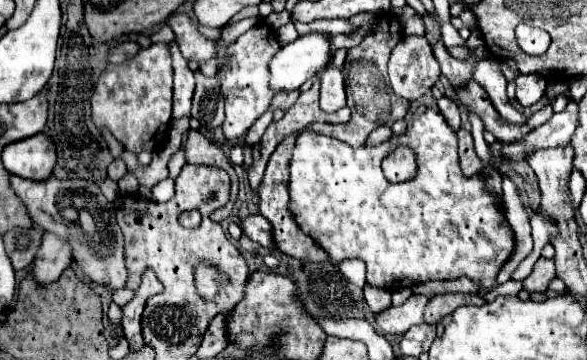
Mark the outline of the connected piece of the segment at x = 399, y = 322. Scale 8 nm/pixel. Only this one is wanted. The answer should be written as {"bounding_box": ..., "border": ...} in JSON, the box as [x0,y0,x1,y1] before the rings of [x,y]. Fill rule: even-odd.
{"bounding_box":[376,295,428,335],"border":[[[412,295],[404,305],[390,307],[388,311],[376,315],[378,329],[382,333],[404,335],[412,325],[424,323],[424,309],[428,305],[426,295]]]}

